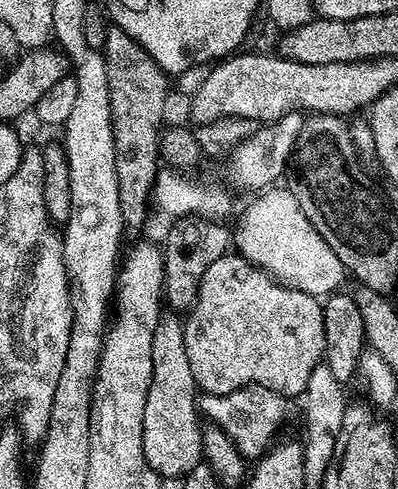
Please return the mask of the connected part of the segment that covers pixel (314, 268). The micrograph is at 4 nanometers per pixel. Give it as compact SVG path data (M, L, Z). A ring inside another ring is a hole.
M269 187L253 196L256 198L245 207L240 226L234 229L235 248L251 265L263 269L281 285L327 298L343 286L344 265L327 241L329 238L312 226L299 199L288 189L276 188L280 187Z

